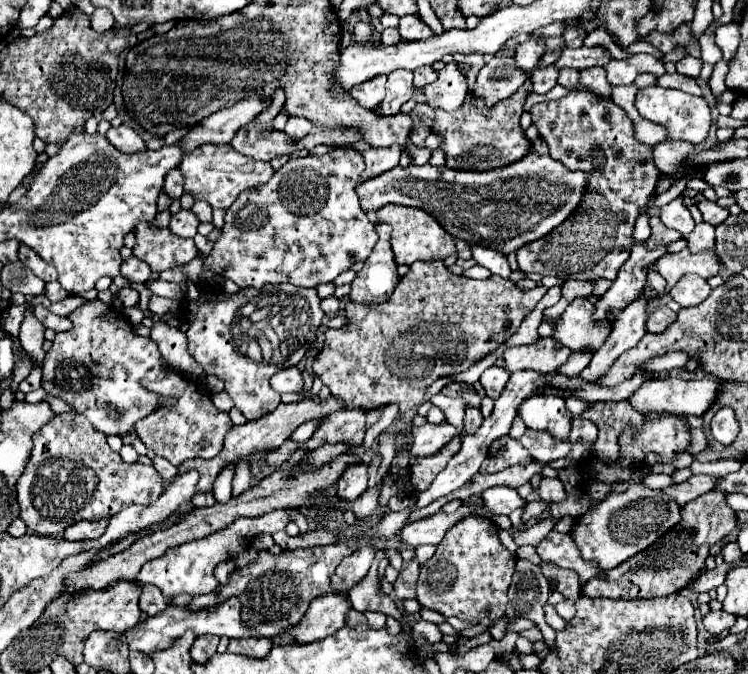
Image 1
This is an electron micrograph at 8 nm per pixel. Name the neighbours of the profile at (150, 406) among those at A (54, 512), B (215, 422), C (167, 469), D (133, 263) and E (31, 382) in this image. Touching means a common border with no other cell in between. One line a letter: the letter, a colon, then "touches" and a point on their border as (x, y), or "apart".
A: touches (90, 422)
B: touches (159, 407)
C: apart
D: apart
E: touches (40, 375)

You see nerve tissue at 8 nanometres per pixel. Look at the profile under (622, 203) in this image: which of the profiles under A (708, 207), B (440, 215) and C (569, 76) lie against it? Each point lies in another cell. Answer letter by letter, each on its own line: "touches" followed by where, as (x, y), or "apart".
A: apart
B: touches (574, 206)
C: touches (576, 89)

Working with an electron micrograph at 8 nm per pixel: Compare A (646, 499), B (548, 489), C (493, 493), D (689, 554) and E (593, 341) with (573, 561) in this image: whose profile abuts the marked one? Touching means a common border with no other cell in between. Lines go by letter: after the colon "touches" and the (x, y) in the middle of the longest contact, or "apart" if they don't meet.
A: touches (581, 555)
B: apart
C: apart
D: touches (590, 578)
E: apart

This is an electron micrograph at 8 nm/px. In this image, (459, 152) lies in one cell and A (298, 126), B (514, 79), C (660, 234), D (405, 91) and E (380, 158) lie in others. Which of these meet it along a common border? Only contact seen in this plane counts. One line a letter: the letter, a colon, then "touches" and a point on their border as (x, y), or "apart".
A: apart
B: touches (499, 99)
C: apart
D: apart
E: apart

